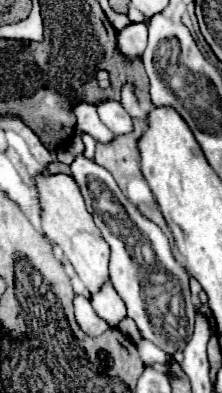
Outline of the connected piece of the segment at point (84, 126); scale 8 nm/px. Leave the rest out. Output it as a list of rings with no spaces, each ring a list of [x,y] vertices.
[[[76,104],[76,106],[72,106],[72,112],[76,114],[76,120],[78,120],[76,128],[80,128],[82,132],[88,132],[90,136],[94,136],[94,140],[110,142],[114,138],[114,134],[98,118],[98,112],[92,104]]]

